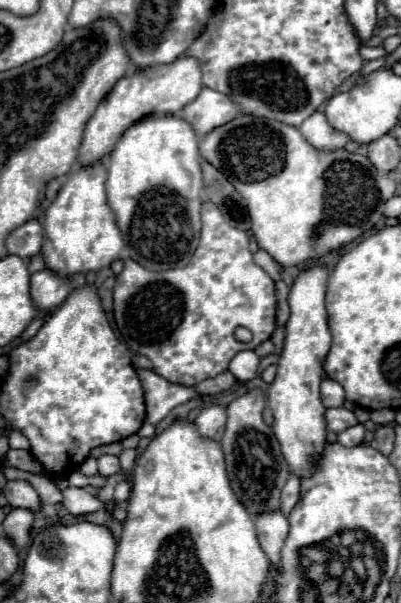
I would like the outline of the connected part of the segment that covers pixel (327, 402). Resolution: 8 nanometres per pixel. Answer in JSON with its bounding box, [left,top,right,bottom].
[320,378,344,408]

